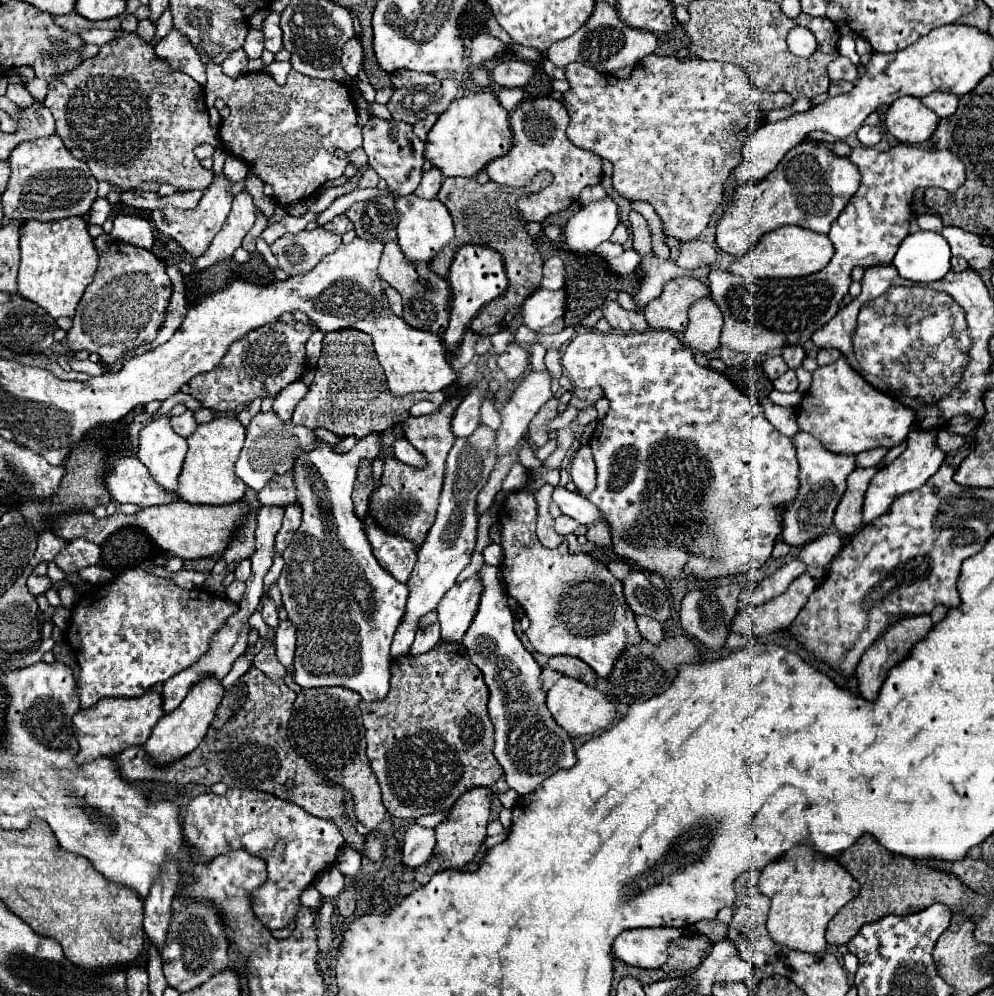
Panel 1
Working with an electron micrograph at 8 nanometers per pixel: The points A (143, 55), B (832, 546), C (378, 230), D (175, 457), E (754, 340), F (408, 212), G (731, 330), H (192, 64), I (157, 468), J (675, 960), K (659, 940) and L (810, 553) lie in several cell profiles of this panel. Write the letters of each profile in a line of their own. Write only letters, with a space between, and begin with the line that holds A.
A
B L
C
D I
E G
F
H
J
K

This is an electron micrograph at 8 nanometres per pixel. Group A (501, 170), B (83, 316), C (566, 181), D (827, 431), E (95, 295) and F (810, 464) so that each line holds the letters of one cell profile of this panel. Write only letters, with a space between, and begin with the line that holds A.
A C
B E
D
F

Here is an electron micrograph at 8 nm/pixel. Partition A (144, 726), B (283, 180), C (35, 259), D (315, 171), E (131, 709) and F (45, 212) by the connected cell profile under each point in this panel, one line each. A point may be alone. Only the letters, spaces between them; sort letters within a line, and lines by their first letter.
A E
B D
C
F

